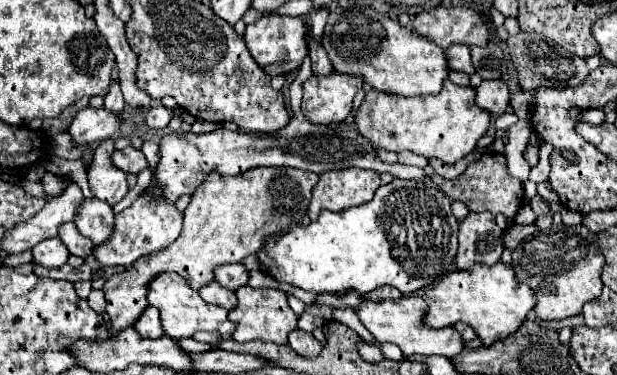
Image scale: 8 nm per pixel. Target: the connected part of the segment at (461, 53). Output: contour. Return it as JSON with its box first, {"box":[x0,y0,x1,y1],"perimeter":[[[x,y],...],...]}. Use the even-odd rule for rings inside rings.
{"box":[445,44,473,74],"perimeter":[[[453,44],[445,50],[445,56],[447,56],[447,64],[449,68],[453,70],[461,70],[465,74],[473,74],[473,64],[471,64],[471,56],[469,56],[469,46],[463,46],[463,44]]]}

